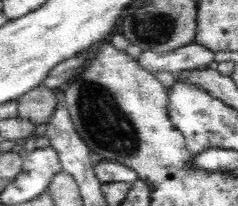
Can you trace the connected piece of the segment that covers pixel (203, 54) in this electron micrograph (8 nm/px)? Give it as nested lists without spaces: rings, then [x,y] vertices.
[[[198,43],[189,44],[177,51],[169,53],[155,53],[143,51],[136,59],[145,69],[156,72],[171,72],[201,69],[213,66],[214,53]]]

